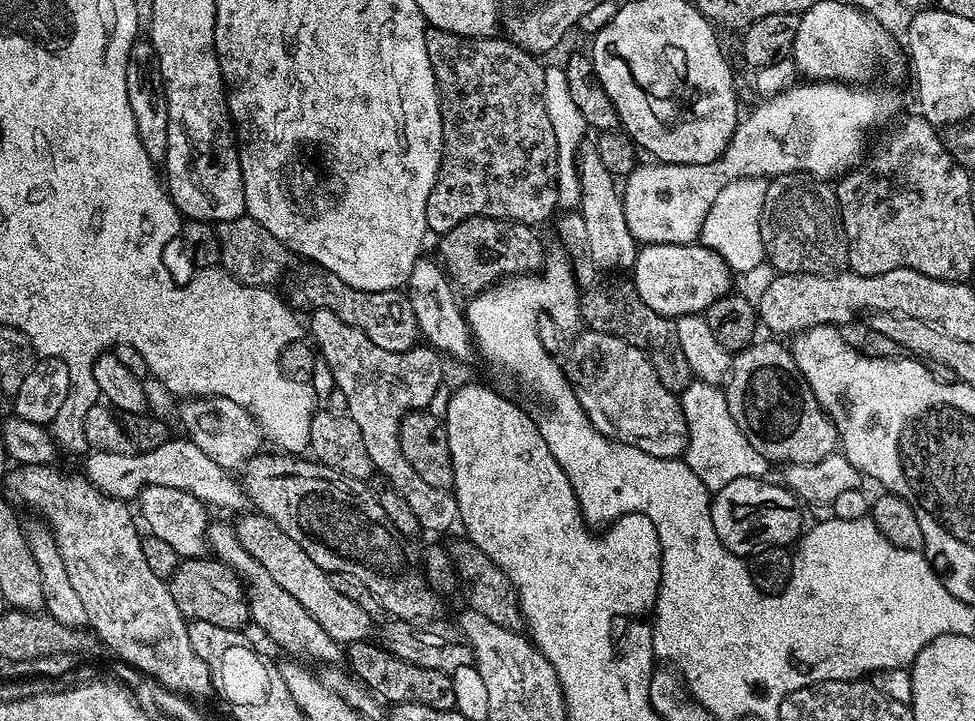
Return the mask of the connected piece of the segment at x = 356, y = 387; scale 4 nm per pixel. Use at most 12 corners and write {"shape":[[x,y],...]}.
{"shape":[[315,309],[310,336],[346,396],[370,462],[421,529],[457,527],[398,438],[444,380],[431,346],[391,352]]}

